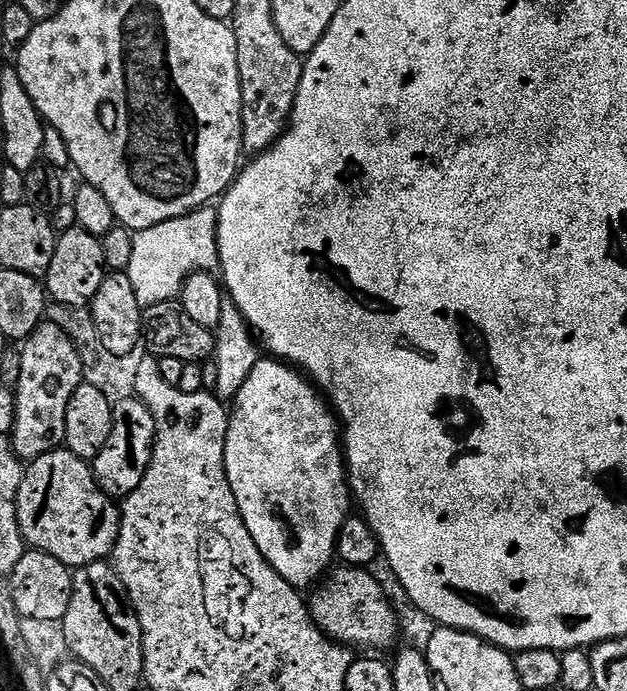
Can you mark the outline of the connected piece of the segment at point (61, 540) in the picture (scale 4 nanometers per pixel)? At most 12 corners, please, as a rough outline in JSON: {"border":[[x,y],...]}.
{"border":[[80,460],[60,464],[23,538],[69,566],[109,557],[121,509]]}

